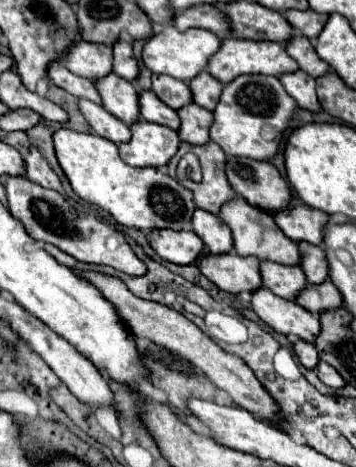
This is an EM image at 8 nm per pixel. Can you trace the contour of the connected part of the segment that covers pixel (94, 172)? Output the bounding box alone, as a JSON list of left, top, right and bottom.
[54,128,196,230]

